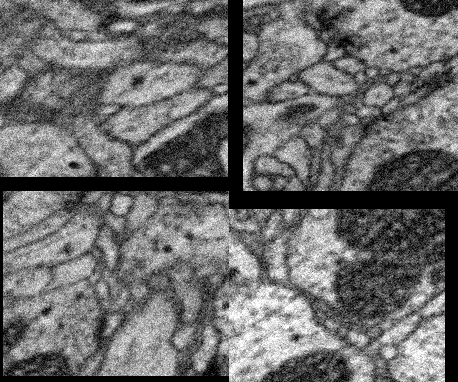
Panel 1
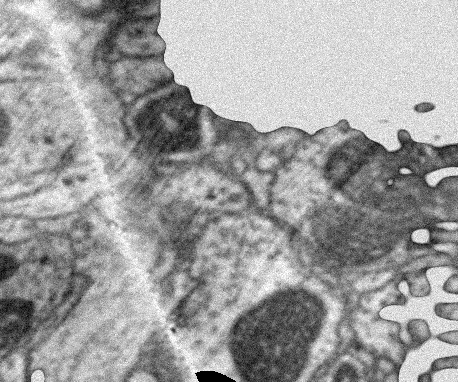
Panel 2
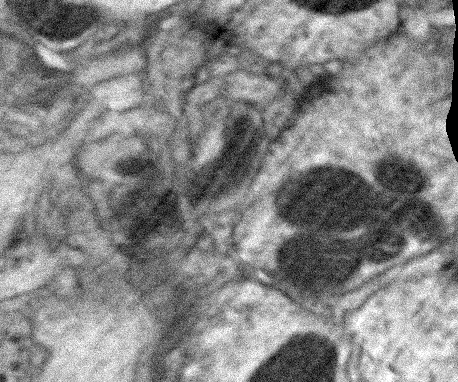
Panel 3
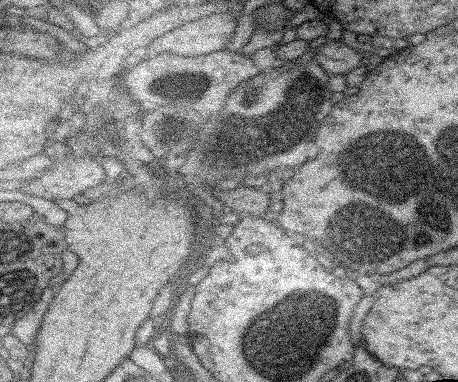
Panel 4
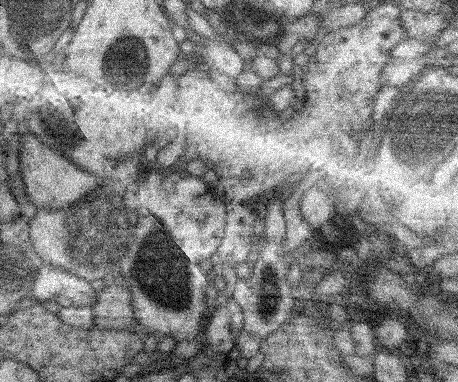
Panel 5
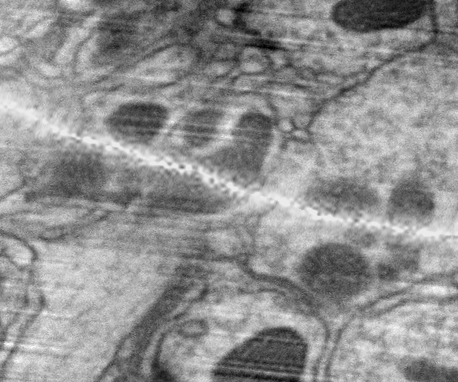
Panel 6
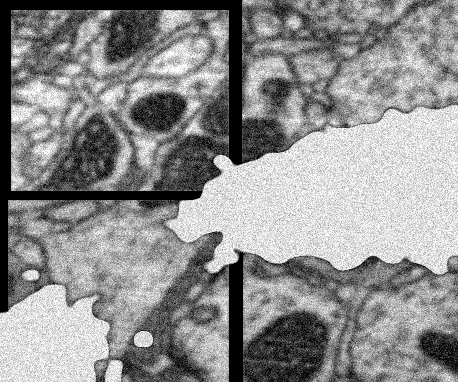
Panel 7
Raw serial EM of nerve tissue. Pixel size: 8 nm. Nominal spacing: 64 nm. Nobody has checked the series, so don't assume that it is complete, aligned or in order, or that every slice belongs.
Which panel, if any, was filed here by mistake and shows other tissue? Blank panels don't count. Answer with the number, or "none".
5

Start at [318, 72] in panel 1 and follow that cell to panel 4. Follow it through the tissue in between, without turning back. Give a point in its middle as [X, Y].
[336, 58]

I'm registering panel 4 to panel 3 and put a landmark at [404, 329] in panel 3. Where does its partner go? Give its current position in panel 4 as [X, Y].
[441, 312]

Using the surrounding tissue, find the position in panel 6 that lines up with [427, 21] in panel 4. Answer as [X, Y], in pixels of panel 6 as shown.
[370, 60]

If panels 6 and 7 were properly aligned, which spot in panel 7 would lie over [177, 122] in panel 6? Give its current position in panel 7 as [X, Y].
[194, 113]

